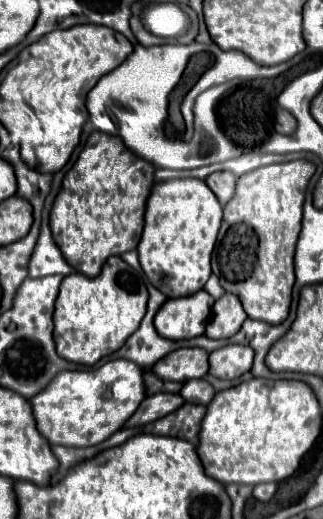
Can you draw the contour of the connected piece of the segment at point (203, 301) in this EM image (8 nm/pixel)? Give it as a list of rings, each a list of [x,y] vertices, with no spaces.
[[[200,290],[184,298],[168,298],[154,316],[160,336],[170,340],[188,340],[204,334],[214,298]]]

